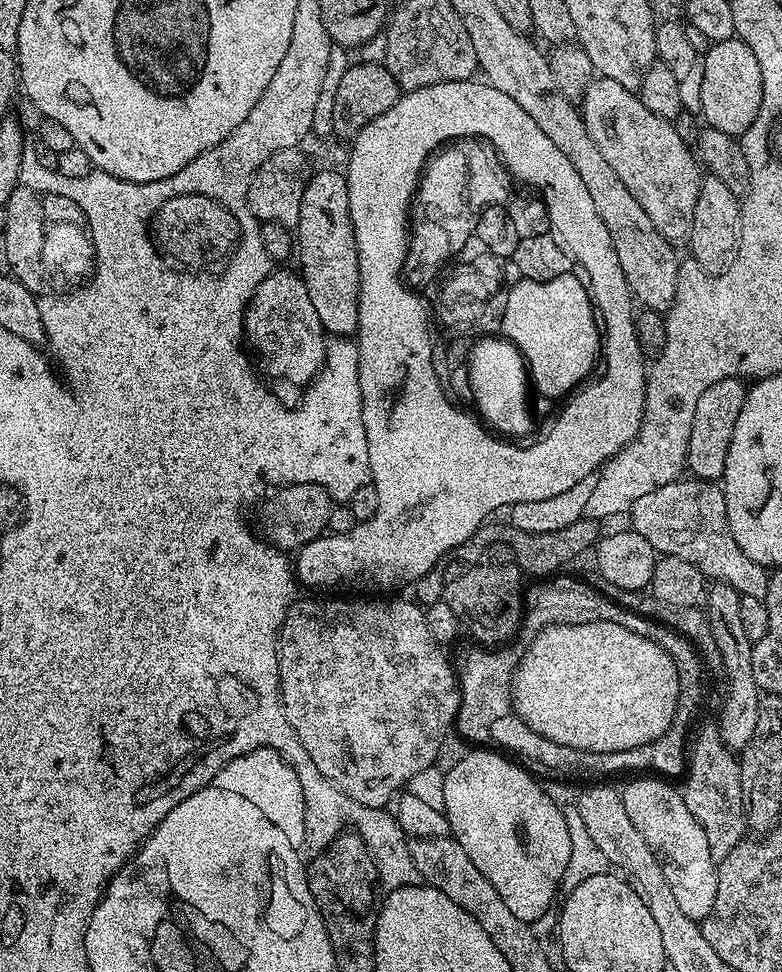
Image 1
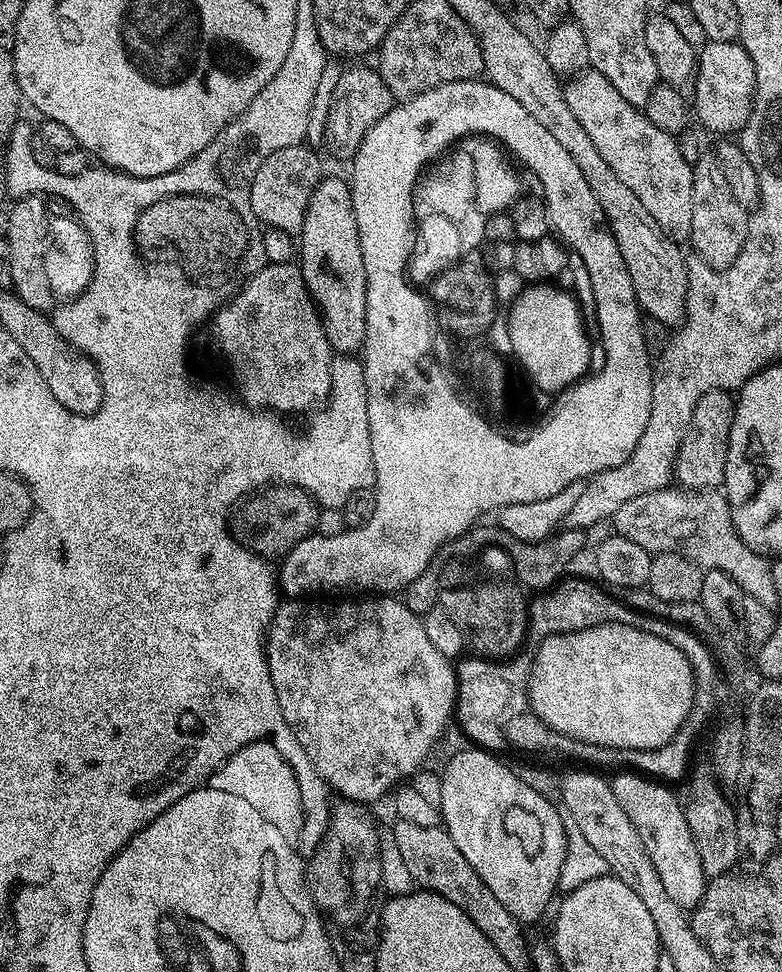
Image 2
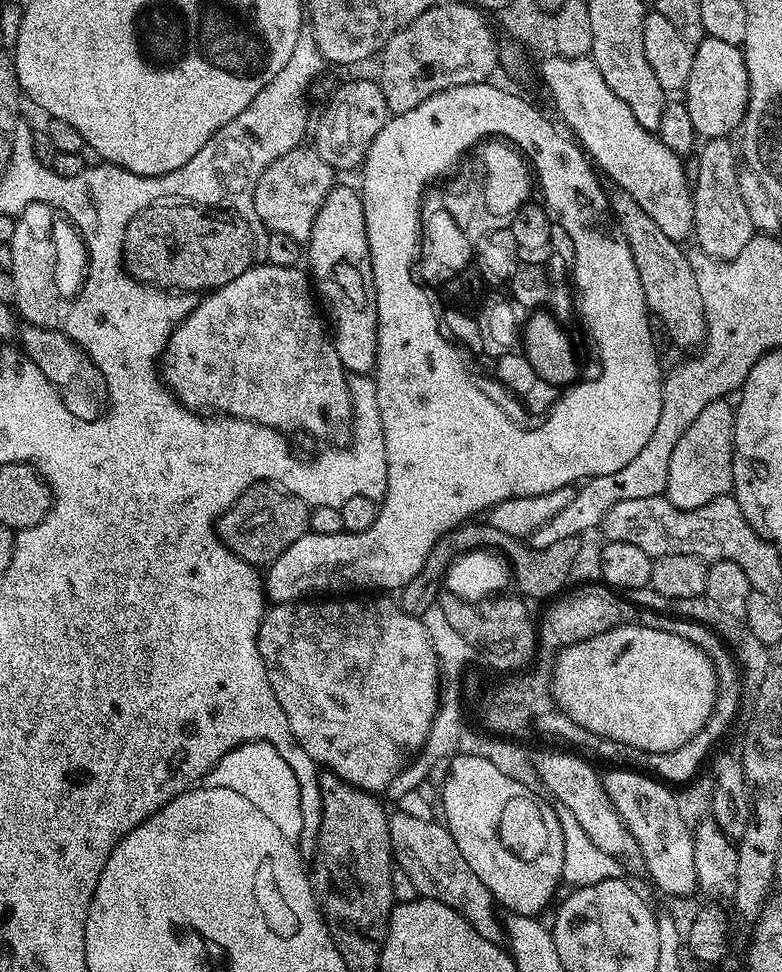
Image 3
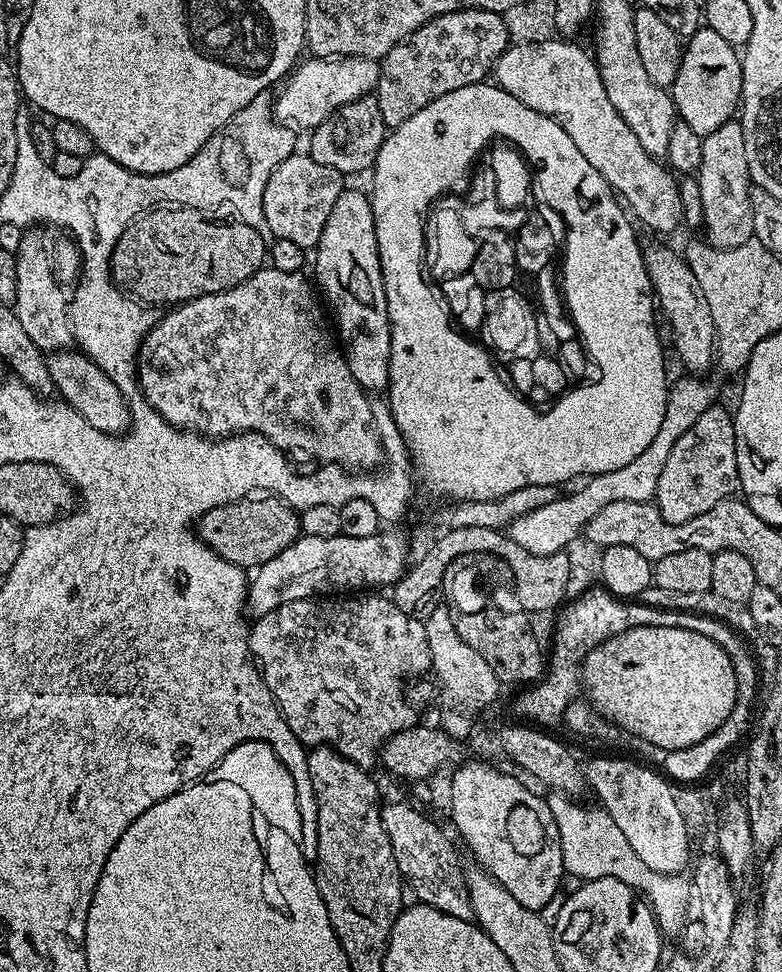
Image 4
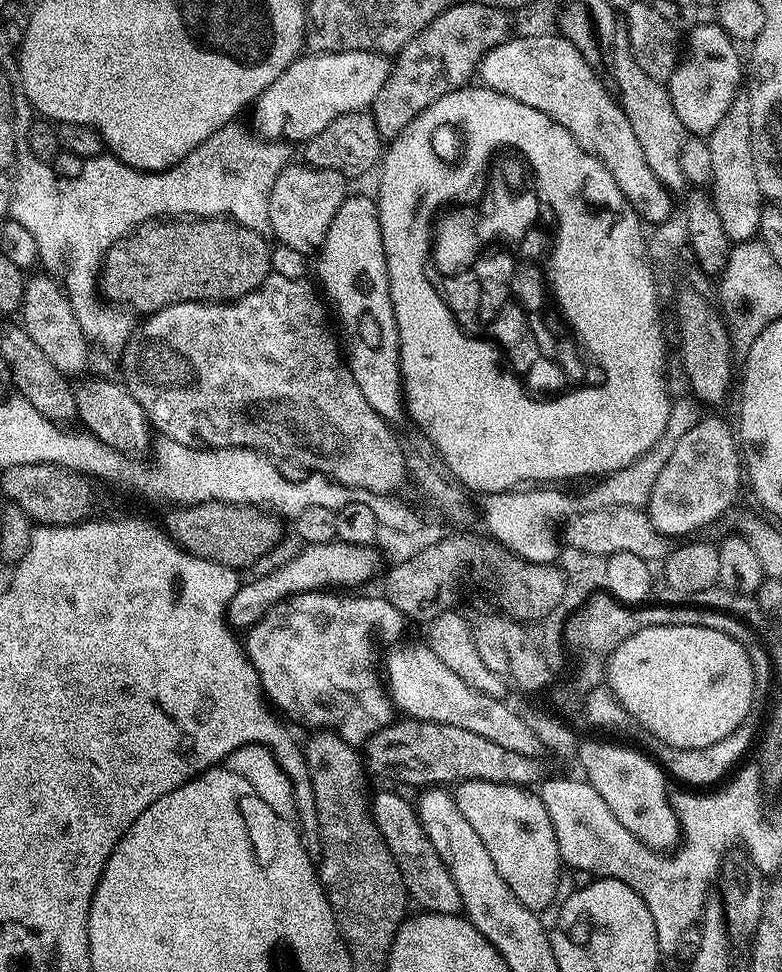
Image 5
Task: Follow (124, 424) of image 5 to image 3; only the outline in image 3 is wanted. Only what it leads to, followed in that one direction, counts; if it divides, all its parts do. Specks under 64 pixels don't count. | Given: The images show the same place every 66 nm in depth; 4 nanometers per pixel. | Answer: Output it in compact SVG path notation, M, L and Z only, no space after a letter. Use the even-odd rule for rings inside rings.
M25 323L19 329L19 340L24 355L34 362L34 366L38 366L38 370L42 370L42 374L51 382L55 392L62 398L66 410L70 410L70 414L74 414L74 418L79 420L100 419L108 402L108 391L100 373L100 365L95 364L76 345L73 337L63 336L55 330Z

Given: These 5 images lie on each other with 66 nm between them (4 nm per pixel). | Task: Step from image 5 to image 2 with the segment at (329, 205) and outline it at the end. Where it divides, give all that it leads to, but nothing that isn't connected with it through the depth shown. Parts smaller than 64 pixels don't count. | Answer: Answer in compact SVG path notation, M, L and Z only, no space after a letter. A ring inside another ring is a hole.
M304 144L286 146L282 150L274 150L262 166L254 174L254 182L250 186L250 213L261 220L264 228L286 230L286 234L299 237L302 222L306 222L306 208L310 206L310 196L320 184L320 160L316 152Z

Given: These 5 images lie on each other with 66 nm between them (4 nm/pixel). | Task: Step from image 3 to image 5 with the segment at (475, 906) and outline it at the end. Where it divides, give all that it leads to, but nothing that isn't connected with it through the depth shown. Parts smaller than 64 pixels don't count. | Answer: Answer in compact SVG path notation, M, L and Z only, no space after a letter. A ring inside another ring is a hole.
M380 792L370 800L372 817L402 874L402 882L406 886L409 897L421 905L421 909L429 912L457 915L461 911L458 886L454 886L454 878L450 878L450 870L438 858L438 850L428 840L422 830L422 822L416 817L416 810L411 799L403 800L396 792Z

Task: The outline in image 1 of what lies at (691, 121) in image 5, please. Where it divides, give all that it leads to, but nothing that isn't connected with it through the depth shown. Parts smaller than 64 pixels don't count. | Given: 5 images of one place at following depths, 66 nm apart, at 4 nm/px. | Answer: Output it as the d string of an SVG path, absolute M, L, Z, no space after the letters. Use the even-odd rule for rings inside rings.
M739 38L718 40L709 52L703 53L700 76L699 115L707 127L722 130L737 138L758 118L762 106L762 66L754 58L754 50ZM704 66L704 69L703 69ZM704 115L704 118L703 118ZM705 120L705 121L704 121Z

